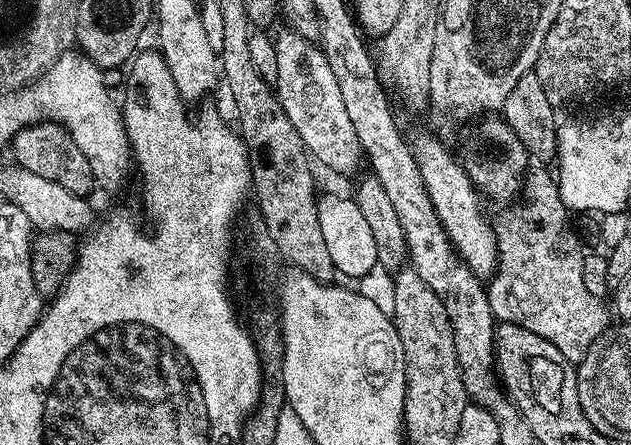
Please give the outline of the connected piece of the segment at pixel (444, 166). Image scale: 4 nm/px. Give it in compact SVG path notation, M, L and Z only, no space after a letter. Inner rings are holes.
M424 132L411 137L411 150L414 160L424 180L437 218L455 248L455 253L468 264L475 275L481 278L491 277L498 267L498 241L495 238L493 225L482 210L479 191L471 182L459 159L448 152L447 148L434 136Z

